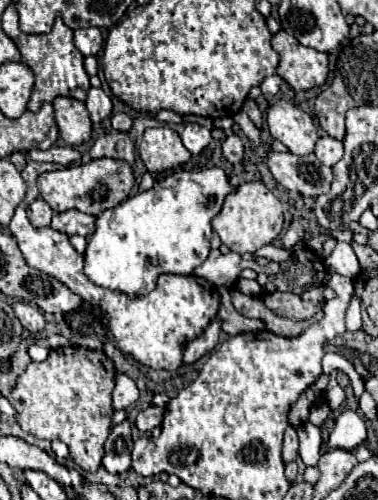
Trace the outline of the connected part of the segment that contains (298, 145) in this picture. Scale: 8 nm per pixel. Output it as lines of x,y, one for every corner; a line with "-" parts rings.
278,101
268,109
268,129
274,139
282,141
290,153
308,155
318,139
312,117
288,101

